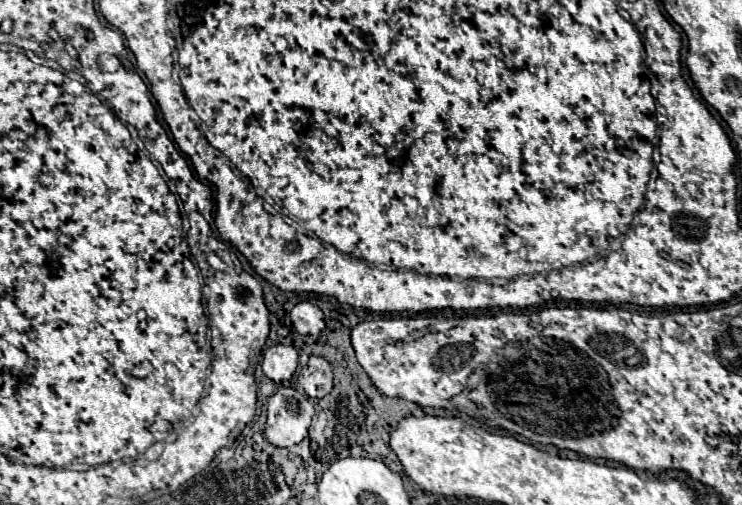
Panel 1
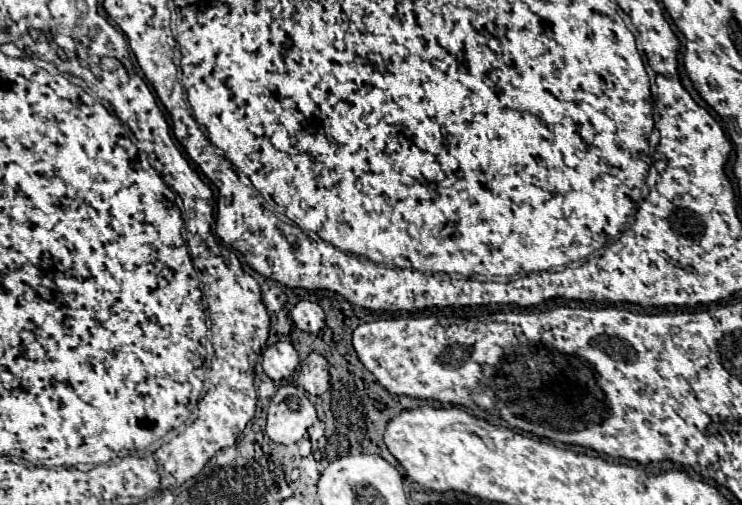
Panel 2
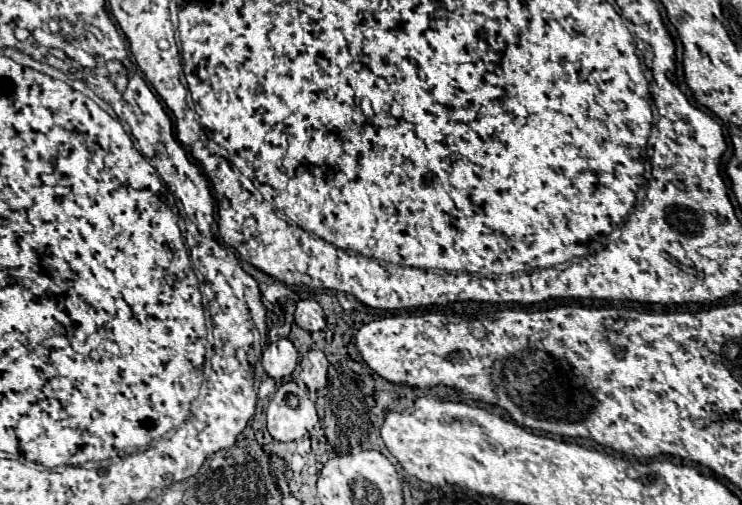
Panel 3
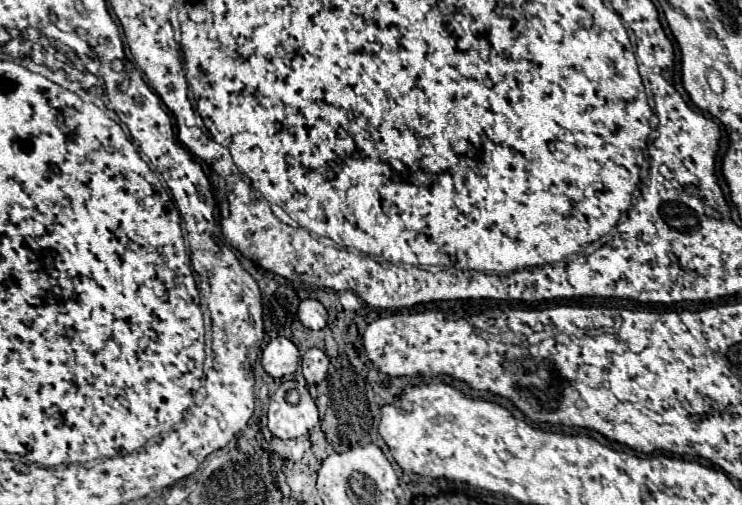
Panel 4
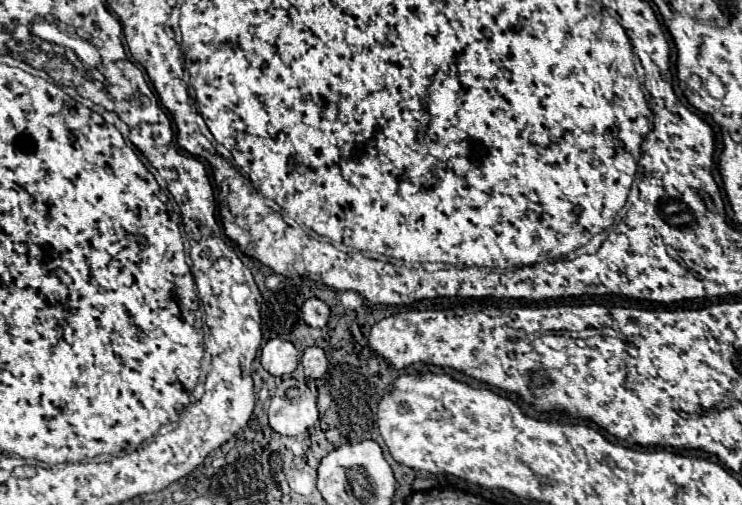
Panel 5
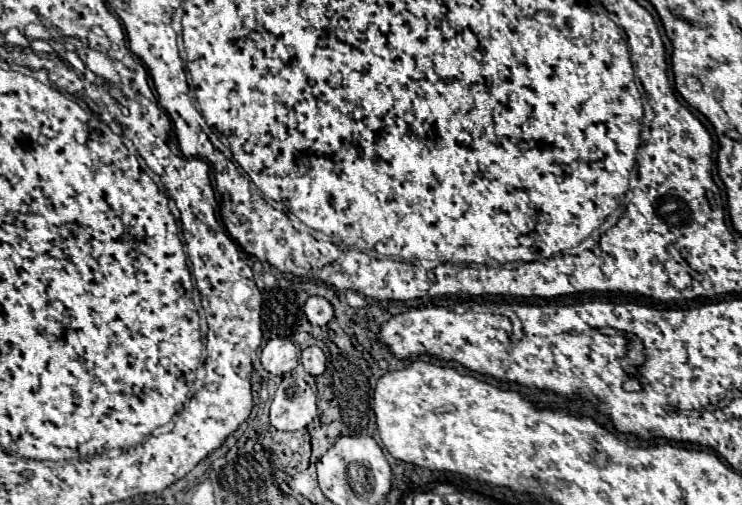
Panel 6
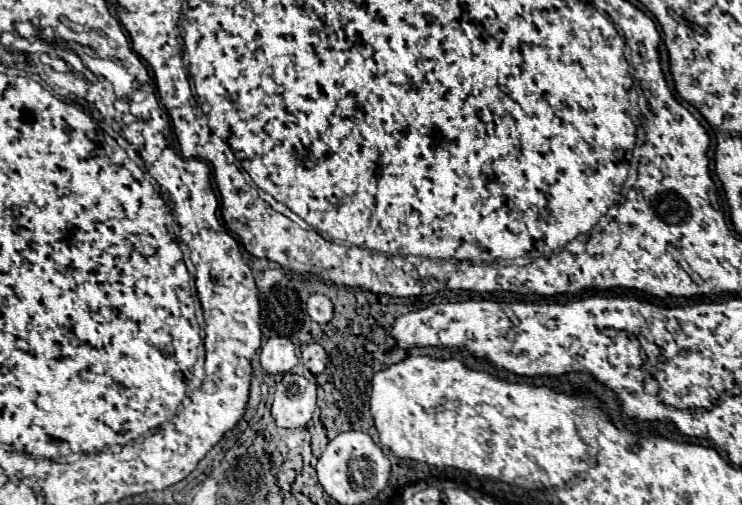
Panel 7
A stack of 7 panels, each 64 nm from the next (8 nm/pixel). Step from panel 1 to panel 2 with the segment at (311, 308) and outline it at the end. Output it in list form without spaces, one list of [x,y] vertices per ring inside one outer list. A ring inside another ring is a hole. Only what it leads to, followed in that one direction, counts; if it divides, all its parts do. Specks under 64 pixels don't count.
[[[300,300],[292,310],[292,320],[302,332],[318,332],[324,328],[324,310],[316,302]]]

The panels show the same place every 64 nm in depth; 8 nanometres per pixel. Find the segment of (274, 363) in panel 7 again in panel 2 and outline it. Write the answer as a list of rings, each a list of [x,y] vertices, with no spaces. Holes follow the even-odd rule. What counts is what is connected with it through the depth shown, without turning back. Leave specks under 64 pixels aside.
[[[288,340],[266,346],[266,350],[262,354],[262,368],[276,382],[290,378],[290,374],[298,366],[298,362],[300,362],[298,352],[294,350],[294,346]]]

